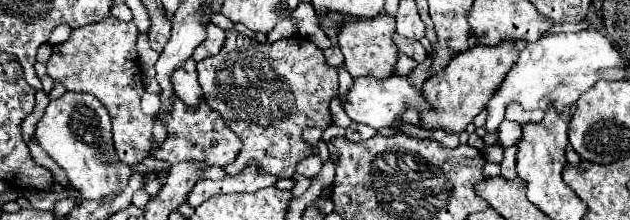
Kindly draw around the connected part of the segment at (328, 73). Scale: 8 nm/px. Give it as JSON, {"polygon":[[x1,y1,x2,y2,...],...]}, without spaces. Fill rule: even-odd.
{"polygon":[[235,28,225,32,225,44,219,54,197,62,199,84,205,94,205,102,211,110,219,112,225,124,239,136,241,150,233,162,225,166,229,174,243,172,247,166,257,166,259,170,279,176,291,178,295,172,295,164,311,154,311,148,301,140,301,132,309,126,317,126,325,130,331,124,329,100,337,96,337,68,325,62,323,50,315,44,301,38,285,38,273,44,255,42]]}

